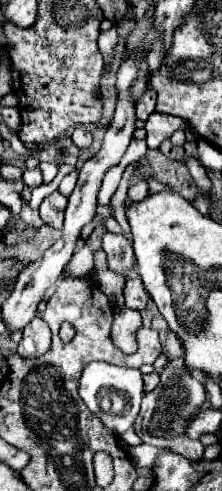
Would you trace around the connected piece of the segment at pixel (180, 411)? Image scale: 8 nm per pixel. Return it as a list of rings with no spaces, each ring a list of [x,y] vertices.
[[[179,357],[167,363],[167,367],[161,371],[161,383],[153,391],[145,393],[133,429],[147,445],[169,447],[173,451],[179,451],[179,455],[189,461],[199,461],[203,457],[205,447],[199,441],[185,439],[185,435],[181,435],[181,423],[185,423],[185,415],[193,415],[193,407],[201,407],[201,403],[205,403],[203,383],[197,375],[189,375],[189,371],[185,371],[185,363]]]

